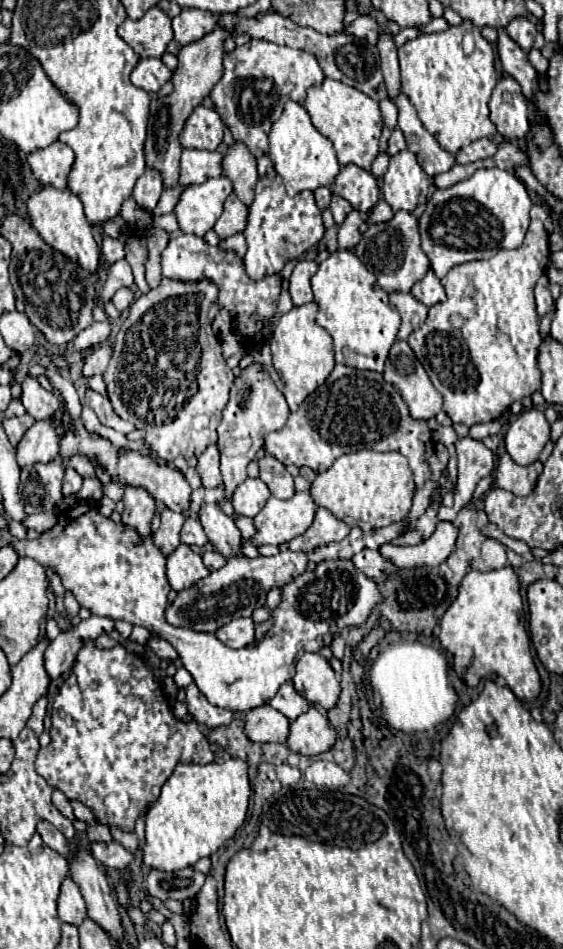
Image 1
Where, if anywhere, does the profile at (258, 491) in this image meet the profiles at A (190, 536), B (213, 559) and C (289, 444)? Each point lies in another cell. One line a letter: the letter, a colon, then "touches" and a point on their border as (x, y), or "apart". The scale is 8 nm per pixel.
A: apart
B: apart
C: apart

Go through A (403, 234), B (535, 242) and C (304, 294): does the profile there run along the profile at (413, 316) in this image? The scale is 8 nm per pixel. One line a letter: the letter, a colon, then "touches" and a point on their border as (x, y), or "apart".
A: touches (399, 292)
B: touches (420, 325)
C: apart

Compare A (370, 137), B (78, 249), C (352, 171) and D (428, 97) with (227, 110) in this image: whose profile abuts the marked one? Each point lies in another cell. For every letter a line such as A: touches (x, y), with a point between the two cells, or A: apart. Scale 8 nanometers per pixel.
A: touches (311, 86)
B: apart
C: apart
D: apart

